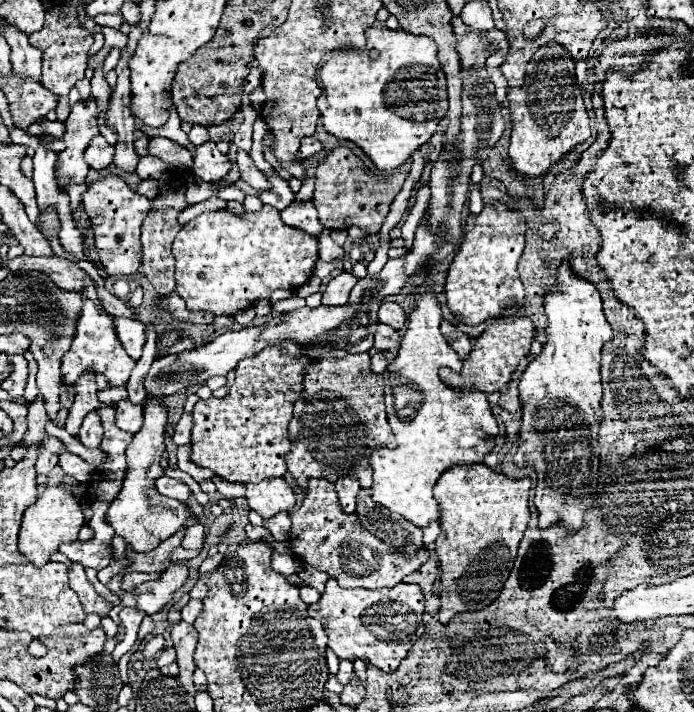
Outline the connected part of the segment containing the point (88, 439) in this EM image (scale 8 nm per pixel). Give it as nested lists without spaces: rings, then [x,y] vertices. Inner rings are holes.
[[[91,410],[83,418],[83,424],[81,424],[81,430],[79,430],[79,440],[87,448],[99,448],[101,436],[103,436],[103,426],[99,426],[99,414],[95,410]]]

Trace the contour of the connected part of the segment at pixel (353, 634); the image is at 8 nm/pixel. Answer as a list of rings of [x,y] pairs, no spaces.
[[[329,578],[325,584],[325,592],[321,594],[319,602],[309,606],[309,616],[317,618],[327,636],[329,636],[329,648],[337,654],[339,660],[367,660],[375,664],[377,668],[391,672],[399,666],[399,662],[405,658],[407,650],[411,648],[411,642],[379,642],[375,634],[371,634],[371,628],[375,628],[375,606],[377,602],[403,602],[403,598],[411,598],[411,602],[425,602],[423,592],[417,584],[405,584],[399,582],[393,588],[383,590],[363,590],[363,588],[341,588],[335,578]]]

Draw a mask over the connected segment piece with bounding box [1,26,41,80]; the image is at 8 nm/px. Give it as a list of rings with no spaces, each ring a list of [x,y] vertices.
[[[7,26],[3,32],[5,40],[11,46],[11,64],[13,74],[19,74],[19,78],[35,78],[39,80],[41,74],[41,50],[31,46],[27,40],[27,34],[21,30],[15,30],[15,26]]]

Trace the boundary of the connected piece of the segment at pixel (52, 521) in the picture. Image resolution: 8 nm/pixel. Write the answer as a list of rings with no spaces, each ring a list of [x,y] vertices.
[[[47,486],[43,490],[43,494],[37,498],[37,502],[31,504],[23,514],[21,554],[25,554],[27,560],[31,560],[37,568],[41,568],[43,564],[49,562],[49,556],[53,552],[57,552],[61,542],[75,542],[77,540],[81,524],[83,524],[83,512],[81,512],[79,500],[73,494],[63,492],[57,486]]]

